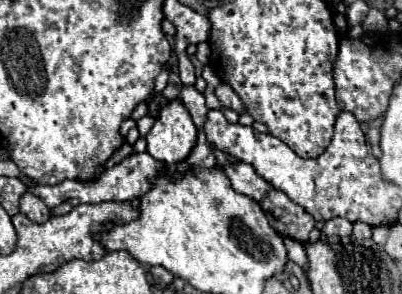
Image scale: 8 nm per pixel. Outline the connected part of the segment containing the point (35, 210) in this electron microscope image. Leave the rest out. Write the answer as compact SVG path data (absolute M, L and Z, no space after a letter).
M27 192L21 196L21 214L25 214L31 222L47 222L49 216L51 216L51 210L43 204L41 198L37 198L35 194Z

